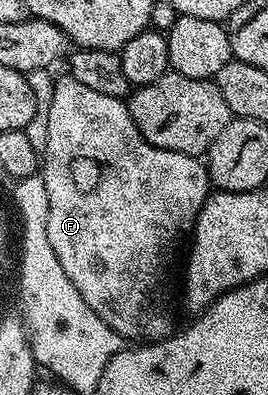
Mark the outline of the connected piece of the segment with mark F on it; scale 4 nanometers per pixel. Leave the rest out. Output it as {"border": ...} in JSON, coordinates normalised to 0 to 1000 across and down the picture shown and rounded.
{"border":[[[231,190],[235,197],[201,200],[198,235],[190,238],[190,278],[175,289],[175,370],[160,387],[160,443],[175,471],[175,603],[190,613],[190,633],[205,633],[205,653],[220,653],[220,673],[250,691],[250,704],[295,734],[310,765],[414,825],[414,835],[440,841],[481,866],[571,866],[619,848],[631,810],[608,782],[586,772],[586,727],[601,719],[601,686],[616,678],[616,646],[646,628],[646,615],[675,595],[701,590],[735,559],[743,532],[787,484],[780,428],[731,395],[668,390],[653,380],[608,380],[593,370],[563,370],[519,339],[504,309],[481,286],[481,266],[466,253],[433,253],[399,238],[366,238],[310,218],[310,208],[280,208],[265,190]]]}

